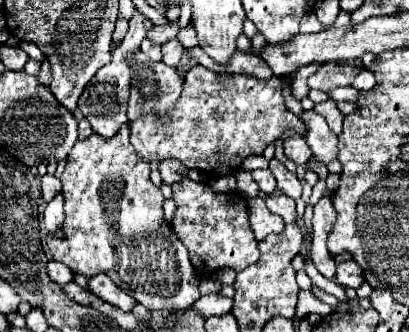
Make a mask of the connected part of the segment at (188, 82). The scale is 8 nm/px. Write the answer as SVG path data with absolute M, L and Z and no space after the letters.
M194 65L184 75L184 89L182 97L178 99L176 107L170 109L164 117L158 115L144 115L130 123L132 135L130 141L142 157L142 161L164 161L164 159L178 159L188 169L200 169L208 177L216 175L230 175L248 155L262 155L262 151L274 143L284 131L292 129L296 133L304 133L306 125L296 117L284 103L280 93L280 81L272 77L270 81L258 81L248 75L230 75L230 73L214 73L202 65Z

